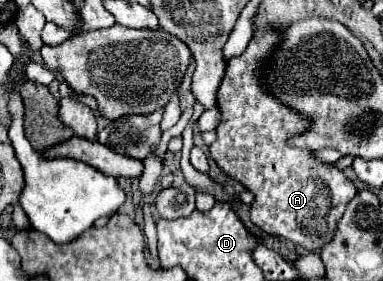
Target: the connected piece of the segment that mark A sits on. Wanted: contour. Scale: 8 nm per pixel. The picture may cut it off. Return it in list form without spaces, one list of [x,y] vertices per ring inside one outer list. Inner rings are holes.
[[[261,29],[245,53],[227,63],[225,77],[217,91],[217,109],[221,111],[221,123],[217,127],[219,139],[209,147],[209,153],[221,171],[243,183],[255,195],[251,221],[263,233],[289,239],[315,253],[333,239],[337,219],[341,219],[349,199],[357,195],[357,189],[339,169],[331,167],[331,163],[315,161],[311,159],[311,151],[287,145],[287,139],[303,133],[309,123],[303,115],[261,89],[257,73],[277,41],[277,29]]]

